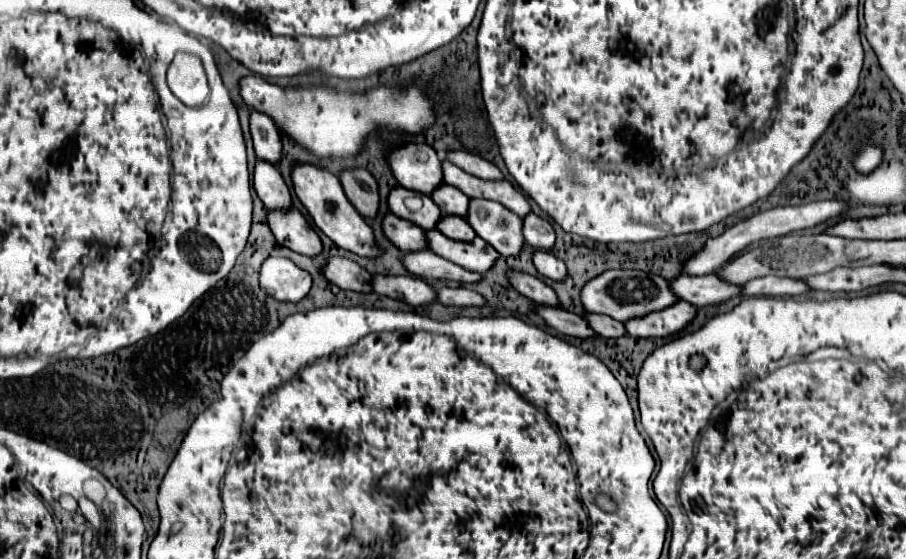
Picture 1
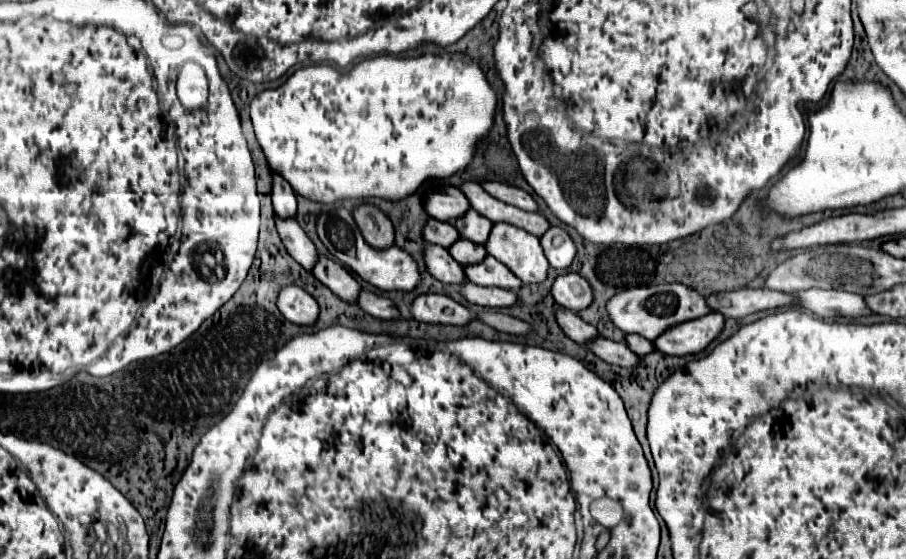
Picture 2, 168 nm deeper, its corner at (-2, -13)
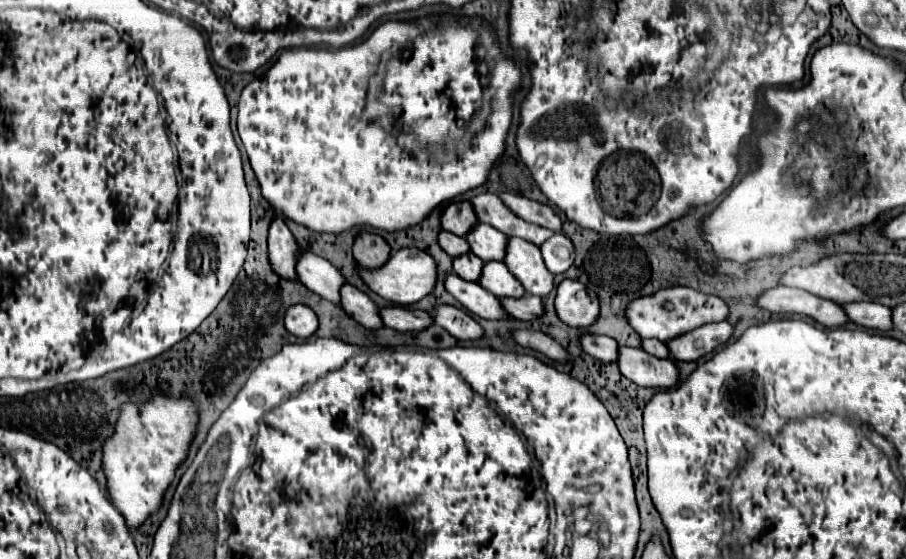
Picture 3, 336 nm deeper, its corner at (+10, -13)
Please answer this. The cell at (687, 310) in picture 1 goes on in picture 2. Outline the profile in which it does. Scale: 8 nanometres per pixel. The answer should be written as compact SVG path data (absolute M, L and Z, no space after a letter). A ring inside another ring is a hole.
M707 314L697 320L689 320L685 324L677 324L671 330L663 332L655 346L659 352L669 356L687 356L703 352L721 332L725 326L723 314Z

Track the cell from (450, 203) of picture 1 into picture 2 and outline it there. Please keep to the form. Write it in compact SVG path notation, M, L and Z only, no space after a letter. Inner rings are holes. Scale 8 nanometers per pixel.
M469 210L463 218L457 218L453 224L457 226L457 230L461 232L463 238L467 238L475 244L485 244L489 238L489 230L493 226L491 220L477 214L475 210Z

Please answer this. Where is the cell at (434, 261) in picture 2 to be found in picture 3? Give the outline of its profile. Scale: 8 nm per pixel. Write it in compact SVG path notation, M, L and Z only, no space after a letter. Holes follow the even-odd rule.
M445 274L445 288L449 294L453 294L469 312L477 314L479 318L497 320L507 318L507 314L501 310L497 298L481 288L477 282L467 282L459 278L457 274Z

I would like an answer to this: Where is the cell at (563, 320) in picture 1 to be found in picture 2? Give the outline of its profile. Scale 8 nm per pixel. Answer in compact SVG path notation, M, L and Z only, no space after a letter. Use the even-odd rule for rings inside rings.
M597 338L593 342L587 344L587 348L597 354L599 358L603 358L609 364L621 366L621 368L633 368L641 364L641 356L633 354L633 350L629 350L629 346L625 346L625 342L613 342L607 338Z

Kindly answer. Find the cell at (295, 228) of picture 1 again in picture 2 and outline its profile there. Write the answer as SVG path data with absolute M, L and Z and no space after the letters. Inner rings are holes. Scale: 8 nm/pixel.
M321 256L313 270L313 276L317 280L321 280L329 290L333 290L333 294L337 294L341 300L353 302L353 304L357 302L361 284L341 264L331 262L329 258Z

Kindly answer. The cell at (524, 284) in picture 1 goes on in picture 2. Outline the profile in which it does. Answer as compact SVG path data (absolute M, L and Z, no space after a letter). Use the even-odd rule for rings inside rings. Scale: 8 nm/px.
M557 310L557 322L563 328L563 332L575 340L577 344L587 344L593 342L595 338L599 338L599 332L593 324L587 324L581 316L577 316L575 312L569 310Z

